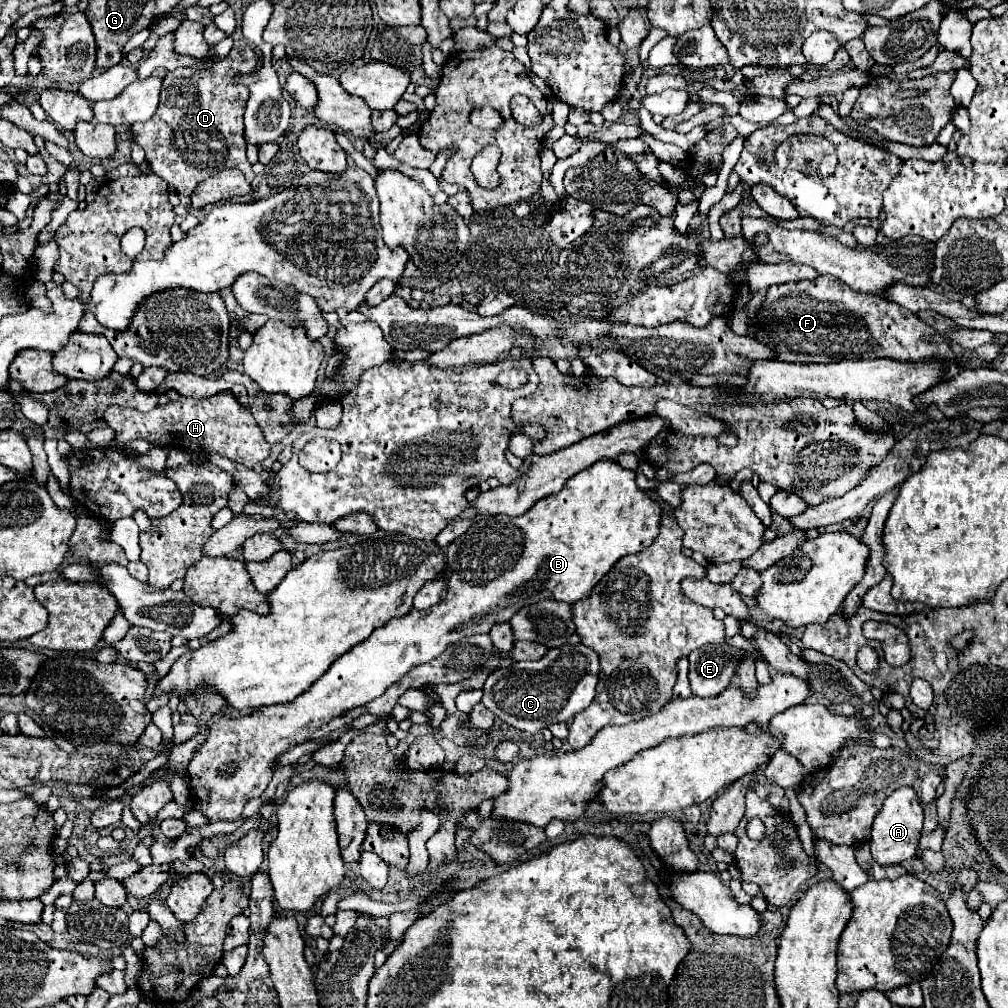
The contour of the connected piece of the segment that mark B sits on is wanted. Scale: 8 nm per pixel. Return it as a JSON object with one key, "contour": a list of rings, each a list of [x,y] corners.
{"contour":[[[599,461],[599,465],[591,465],[591,469],[575,473],[567,479],[559,493],[537,501],[525,515],[481,515],[467,533],[457,537],[447,547],[445,557],[449,565],[449,589],[443,601],[427,611],[413,609],[401,619],[391,619],[387,625],[383,625],[383,629],[375,629],[375,633],[371,633],[363,645],[357,645],[339,657],[339,661],[335,661],[335,665],[331,665],[331,669],[293,703],[261,707],[247,717],[221,717],[217,723],[213,723],[207,743],[203,749],[199,749],[189,765],[189,789],[197,797],[197,809],[203,811],[211,823],[239,819],[245,803],[253,797],[261,797],[267,789],[273,777],[271,761],[275,761],[279,753],[287,751],[291,745],[303,743],[315,729],[329,723],[333,717],[339,717],[353,707],[367,705],[375,697],[383,695],[387,687],[399,681],[399,677],[409,673],[415,665],[423,665],[439,657],[447,645],[469,635],[489,633],[495,623],[509,621],[519,609],[535,605],[541,599],[565,601],[569,605],[587,599],[591,589],[621,557],[639,553],[655,541],[659,535],[659,521],[659,503],[637,487],[633,471],[623,469],[619,463],[611,465],[611,461]]]}

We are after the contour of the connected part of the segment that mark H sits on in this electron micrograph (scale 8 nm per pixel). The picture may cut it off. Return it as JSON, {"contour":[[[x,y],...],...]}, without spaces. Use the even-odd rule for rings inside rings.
{"contour":[[[231,391],[217,393],[207,399],[185,399],[169,401],[169,409],[157,405],[149,413],[139,413],[135,409],[121,409],[111,407],[105,413],[105,421],[111,429],[115,429],[117,443],[127,443],[131,437],[143,437],[153,445],[171,447],[187,453],[209,453],[215,451],[235,463],[241,463],[249,469],[257,467],[266,459],[271,450],[271,445],[265,441],[259,425],[251,417],[249,409],[243,409],[239,401],[235,401]]]}

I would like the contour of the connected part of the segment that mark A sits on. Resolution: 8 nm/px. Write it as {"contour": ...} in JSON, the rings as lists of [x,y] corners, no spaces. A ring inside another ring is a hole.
{"contour":[[[901,787],[883,801],[881,811],[875,815],[871,831],[871,853],[879,865],[897,865],[915,857],[923,829],[923,807],[913,787]]]}

